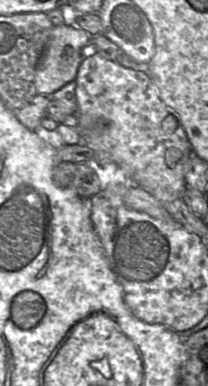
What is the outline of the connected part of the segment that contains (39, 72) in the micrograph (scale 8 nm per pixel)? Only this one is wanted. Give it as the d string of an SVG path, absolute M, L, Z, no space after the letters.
M68 24L54 26L37 64L35 87L37 94L50 96L76 79L83 58L91 50L91 36L83 29Z

